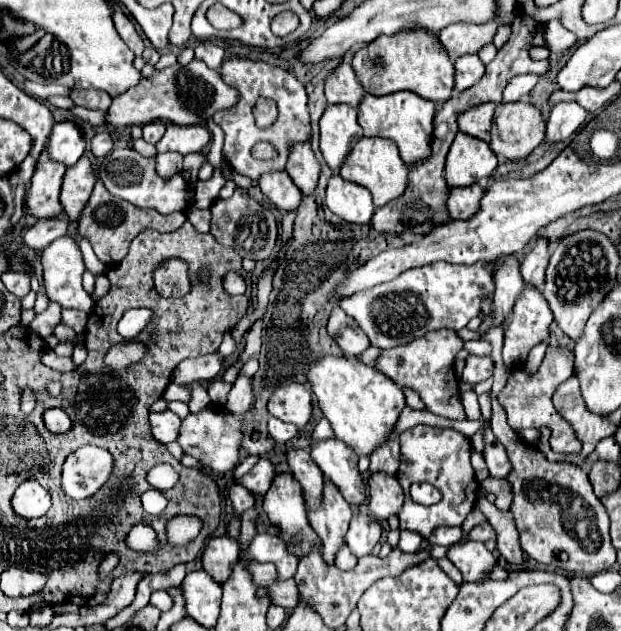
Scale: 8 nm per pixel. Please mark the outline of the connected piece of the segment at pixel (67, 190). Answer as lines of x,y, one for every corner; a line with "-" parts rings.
87,156
79,158
75,166
65,172
63,186
61,186
61,206
71,222
81,218
81,212
91,196
95,184
95,172

